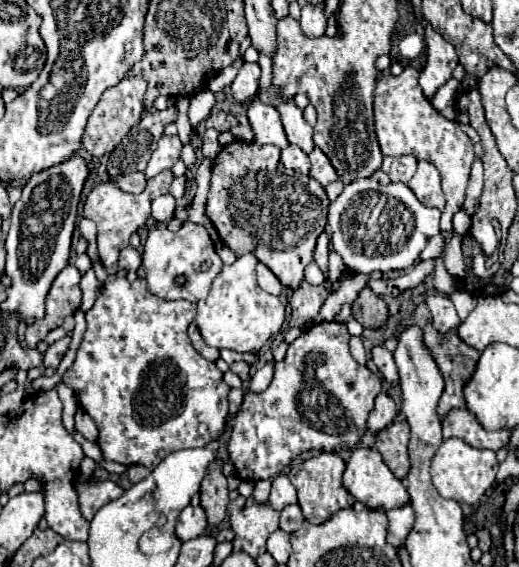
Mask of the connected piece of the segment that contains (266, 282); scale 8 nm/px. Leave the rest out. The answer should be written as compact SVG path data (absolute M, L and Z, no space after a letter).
M258 263L256 267L256 275L258 275L258 285L270 293L270 295L280 295L282 293L282 283L278 281L278 277L264 265L264 263Z

